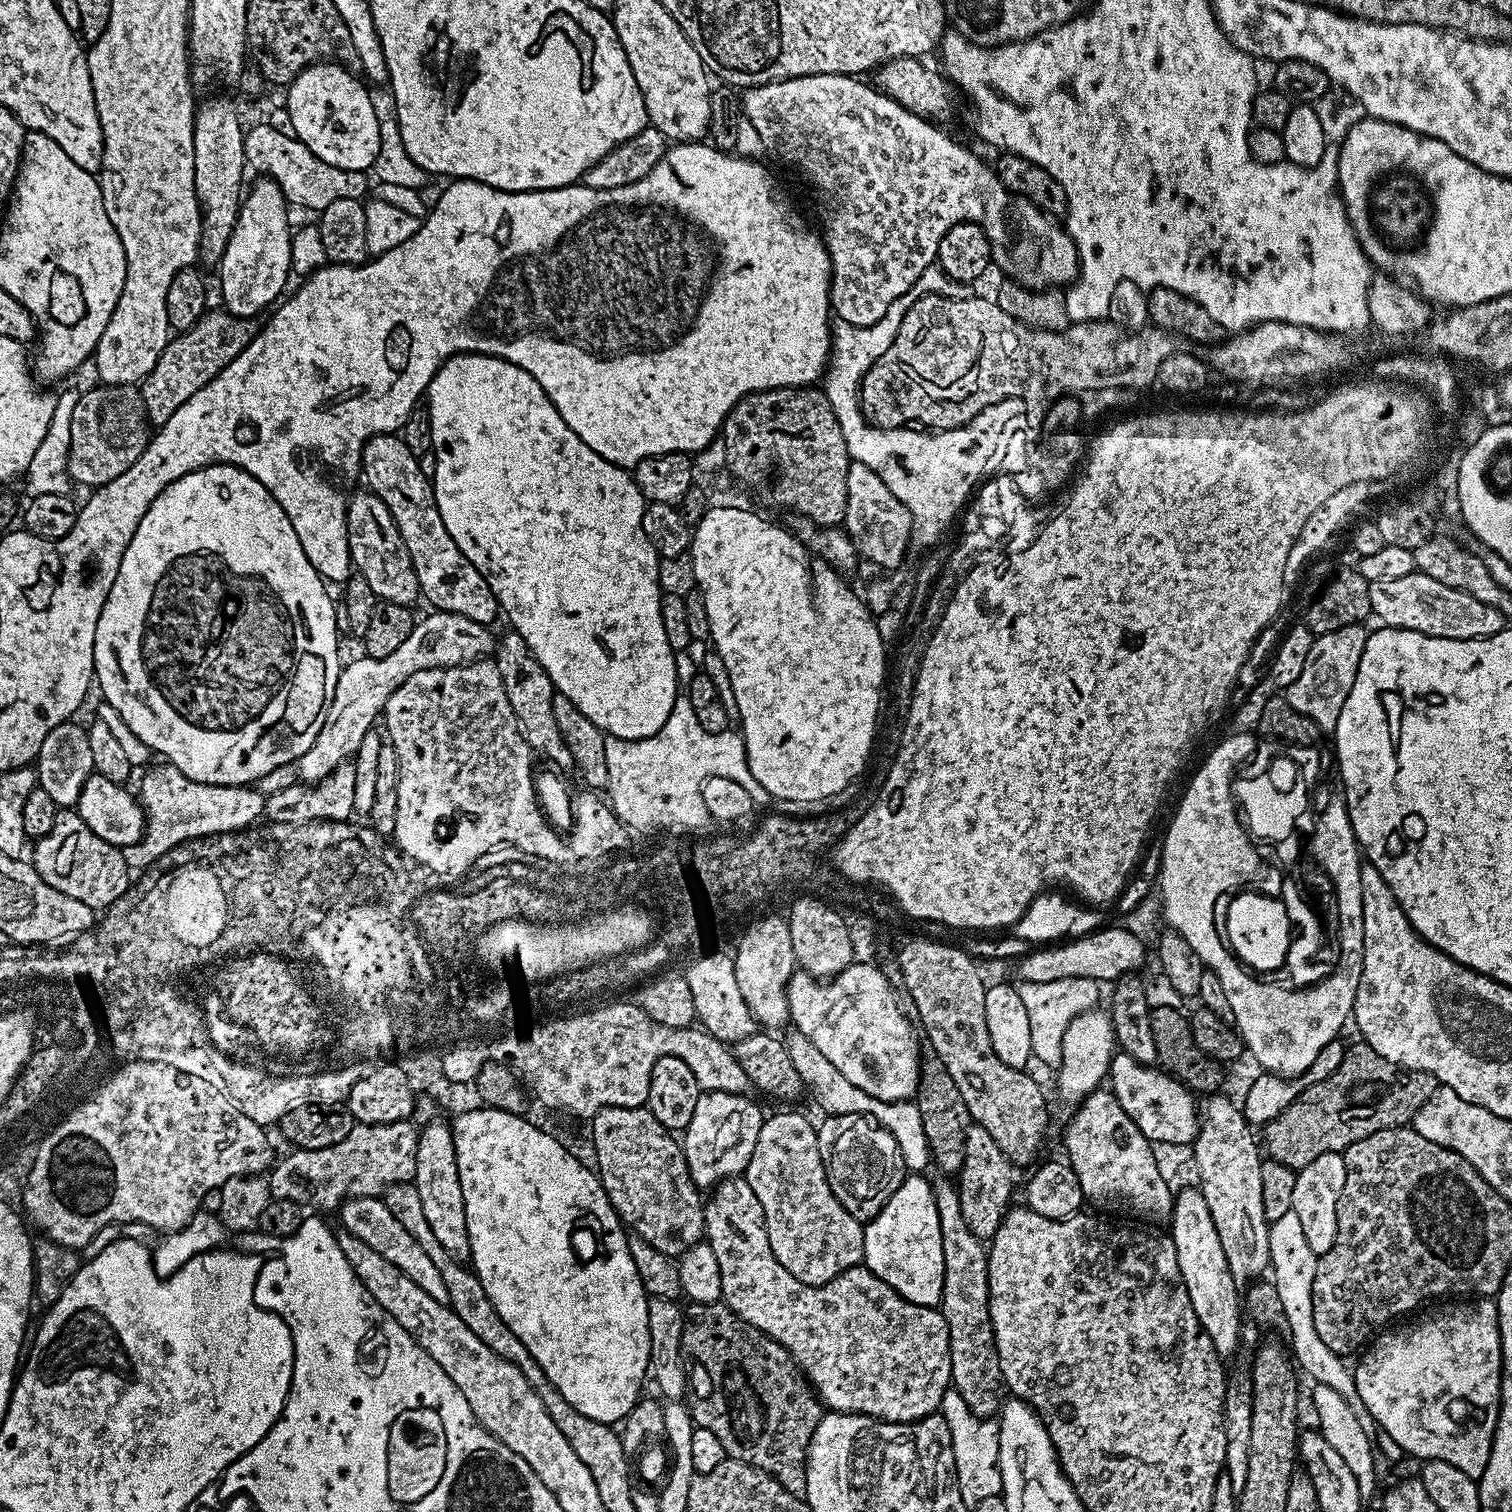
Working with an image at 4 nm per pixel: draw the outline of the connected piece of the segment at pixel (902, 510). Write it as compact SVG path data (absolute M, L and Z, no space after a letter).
M849 463L846 490L848 497L842 527L851 538L853 549L880 568L898 567L908 548L908 539L914 536L910 510L890 494L886 482L882 482L882 478L865 464Z

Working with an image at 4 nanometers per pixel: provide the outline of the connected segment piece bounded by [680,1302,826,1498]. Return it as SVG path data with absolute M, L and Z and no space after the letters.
M723 1302L689 1303L684 1308L680 1355L684 1357L691 1389L693 1425L710 1429L718 1442L722 1442L725 1457L740 1460L762 1470L767 1476L773 1476L782 1487L790 1490L790 1494L807 1497L808 1443L818 1422L826 1415L826 1409L809 1384L808 1377L796 1365L796 1359L777 1340L750 1326Z

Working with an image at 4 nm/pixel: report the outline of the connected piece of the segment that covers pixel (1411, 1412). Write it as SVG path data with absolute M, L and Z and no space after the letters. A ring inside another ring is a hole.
M1460 1298L1455 1302L1444 1302L1441 1308L1436 1308L1433 1312L1428 1312L1425 1316L1417 1315L1416 1324L1404 1324L1401 1328L1397 1326L1389 1327L1381 1331L1367 1345L1364 1357L1354 1364L1354 1375L1356 1378L1356 1393L1358 1398L1370 1410L1370 1414L1376 1419L1377 1429L1381 1433L1385 1432L1398 1447L1404 1452L1409 1452L1412 1456L1417 1456L1417 1461L1441 1460L1450 1462L1450 1466L1458 1466L1462 1474L1470 1474L1470 1478L1479 1481L1480 1475L1486 1470L1486 1462L1490 1462L1490 1450L1492 1449L1492 1439L1496 1433L1496 1423L1500 1413L1500 1371L1502 1370L1502 1346L1500 1345L1500 1323L1498 1322L1498 1310L1496 1301L1492 1298Z

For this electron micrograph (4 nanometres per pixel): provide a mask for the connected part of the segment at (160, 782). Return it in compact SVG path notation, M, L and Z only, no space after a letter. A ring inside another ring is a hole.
M160 762L160 765L151 765L140 784L138 799L141 807L145 810L144 832L138 843L125 845L121 852L126 858L129 869L143 870L156 861L166 850L182 843L189 838L210 838L210 835L220 836L230 834L250 825L256 818L263 817L266 810L266 798L256 788L249 785L214 785L198 783L193 779L186 778L184 774L173 764Z

